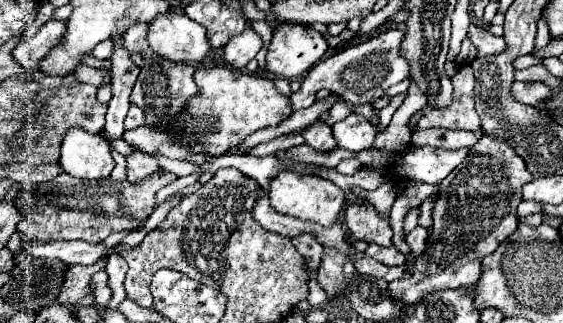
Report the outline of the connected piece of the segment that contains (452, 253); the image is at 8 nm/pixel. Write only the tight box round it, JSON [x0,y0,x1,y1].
[388,133,534,305]

